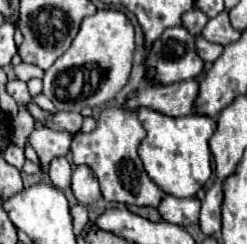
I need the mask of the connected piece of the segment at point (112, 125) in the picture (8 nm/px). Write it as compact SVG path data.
M107 106L93 132L77 132L71 142L71 158L73 162L89 166L101 184L101 194L107 202L129 202L135 206L151 206L159 208L159 202L167 196L143 168L143 162L137 154L141 140L147 136L143 124L139 122L133 110L125 110L119 106Z

